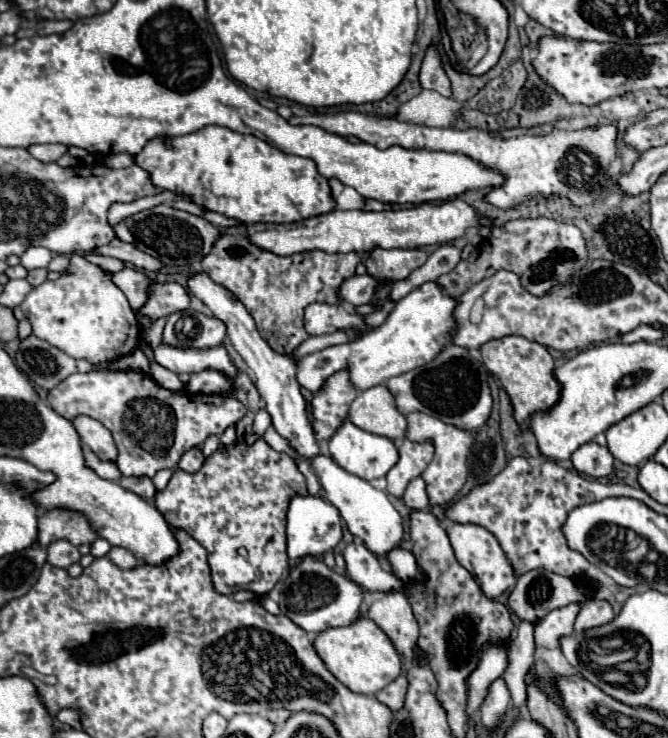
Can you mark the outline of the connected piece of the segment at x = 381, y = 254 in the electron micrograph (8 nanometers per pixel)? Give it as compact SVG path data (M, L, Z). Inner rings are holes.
M380 249L372 251L372 259L366 261L366 269L376 279L404 279L420 267L420 253L414 249Z

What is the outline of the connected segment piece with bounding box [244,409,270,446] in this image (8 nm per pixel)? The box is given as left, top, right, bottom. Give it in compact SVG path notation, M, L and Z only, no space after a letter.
M260 409L260 413L256 413L256 419L254 419L254 431L244 439L246 445L250 446L262 437L268 427L270 427L270 415L264 409Z

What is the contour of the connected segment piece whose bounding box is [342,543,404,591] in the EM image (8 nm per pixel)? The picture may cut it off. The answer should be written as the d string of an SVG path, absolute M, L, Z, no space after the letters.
M350 543L344 549L346 569L350 579L362 585L366 591L400 591L404 583L382 567L382 561L370 553L362 543Z

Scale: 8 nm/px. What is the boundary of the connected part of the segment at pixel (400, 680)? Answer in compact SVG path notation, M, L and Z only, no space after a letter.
M404 675L396 677L390 685L386 685L384 689L380 689L374 697L384 703L386 707L390 707L392 711L398 711L404 705L404 697L406 697L406 689L408 689L408 681Z

